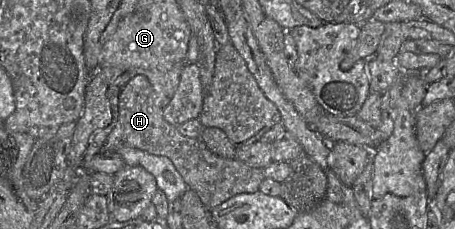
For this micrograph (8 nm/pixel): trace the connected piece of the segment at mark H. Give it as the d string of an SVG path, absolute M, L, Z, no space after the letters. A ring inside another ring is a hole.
M132 68L125 70L124 73L134 79L120 95L118 119L106 139L103 152L117 152L121 148L132 147L168 157L189 188L197 193L202 203L210 210L237 194L255 193L259 190L265 178L263 169L252 167L237 159L218 156L201 138L184 136L178 127L165 120L164 109L155 103L153 87L148 76L145 75L145 73L153 72Z

